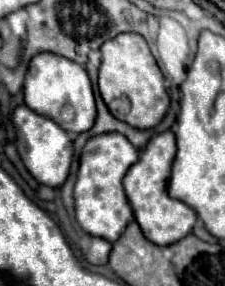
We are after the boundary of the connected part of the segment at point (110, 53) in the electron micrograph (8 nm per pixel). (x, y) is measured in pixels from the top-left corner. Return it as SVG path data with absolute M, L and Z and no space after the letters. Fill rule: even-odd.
M123 32L107 40L101 46L101 66L99 66L99 92L105 104L111 104L119 96L127 96L131 102L129 116L117 116L119 120L135 128L153 128L161 122L169 108L169 94L163 84L163 74L141 34Z

